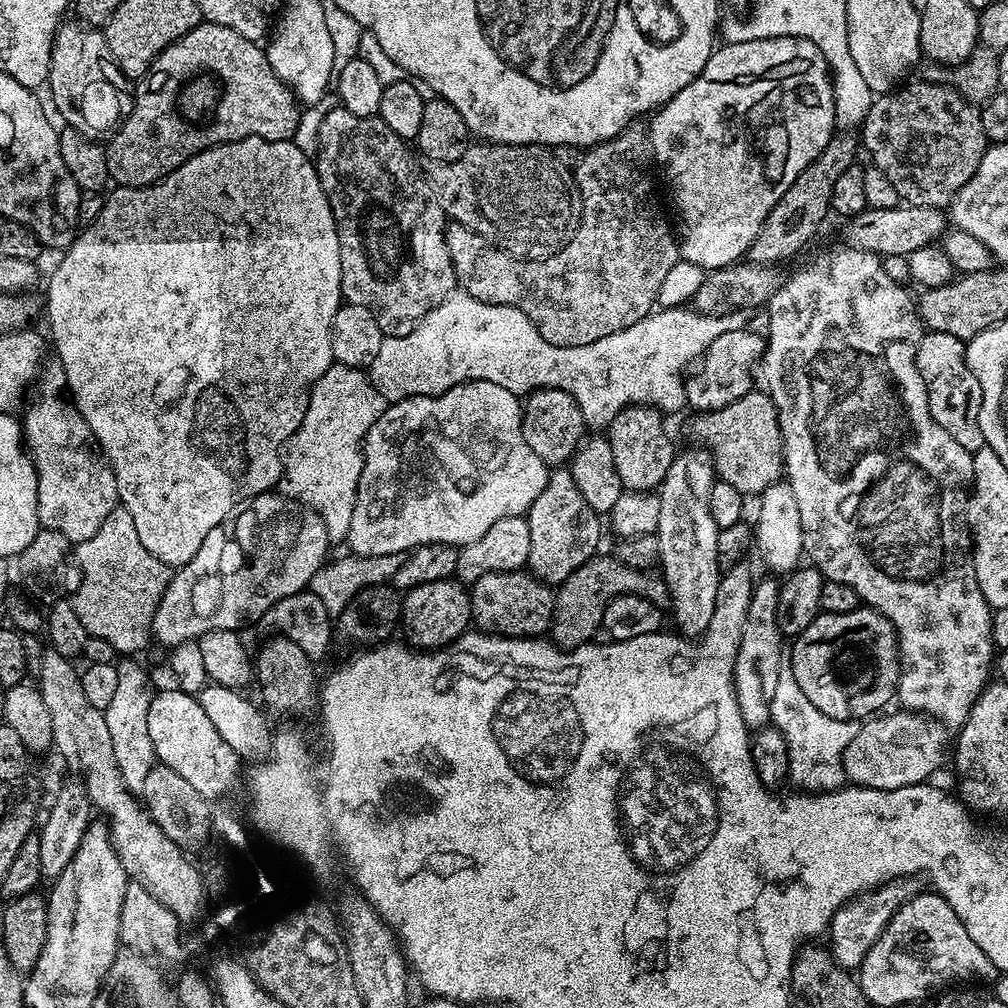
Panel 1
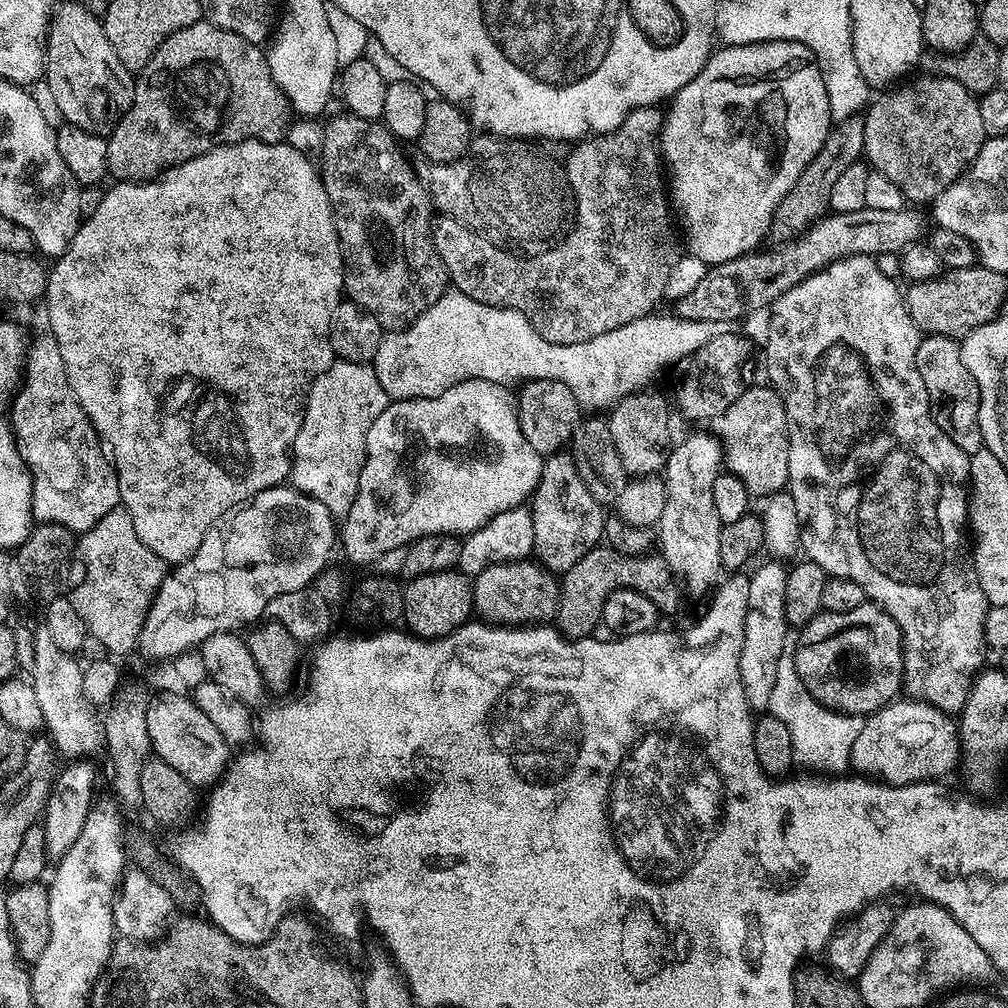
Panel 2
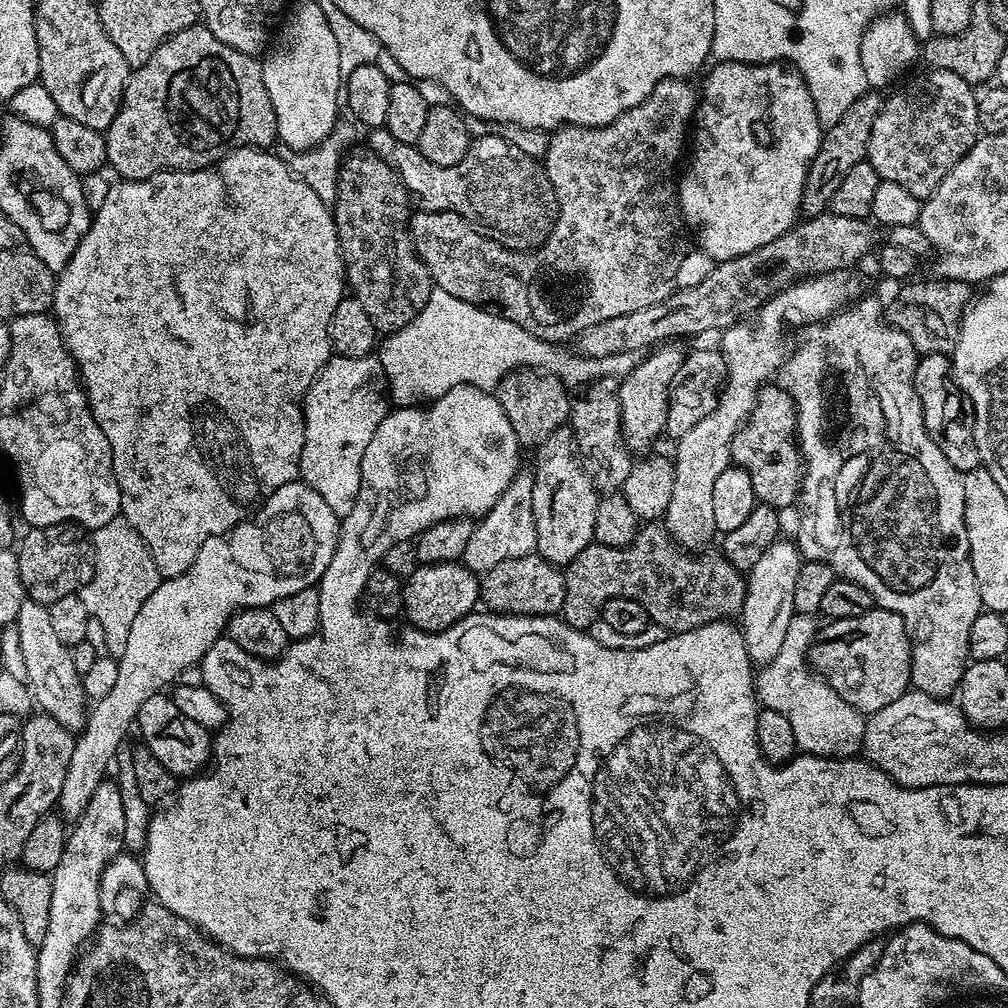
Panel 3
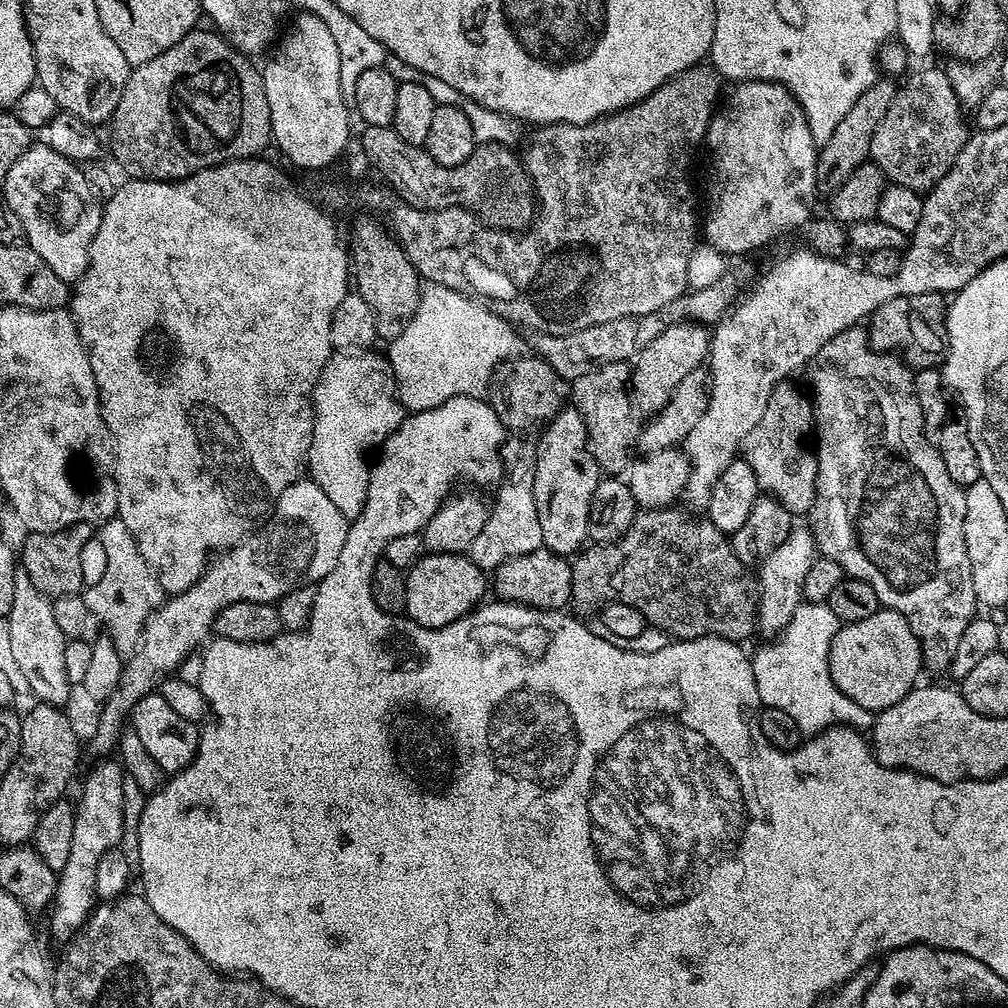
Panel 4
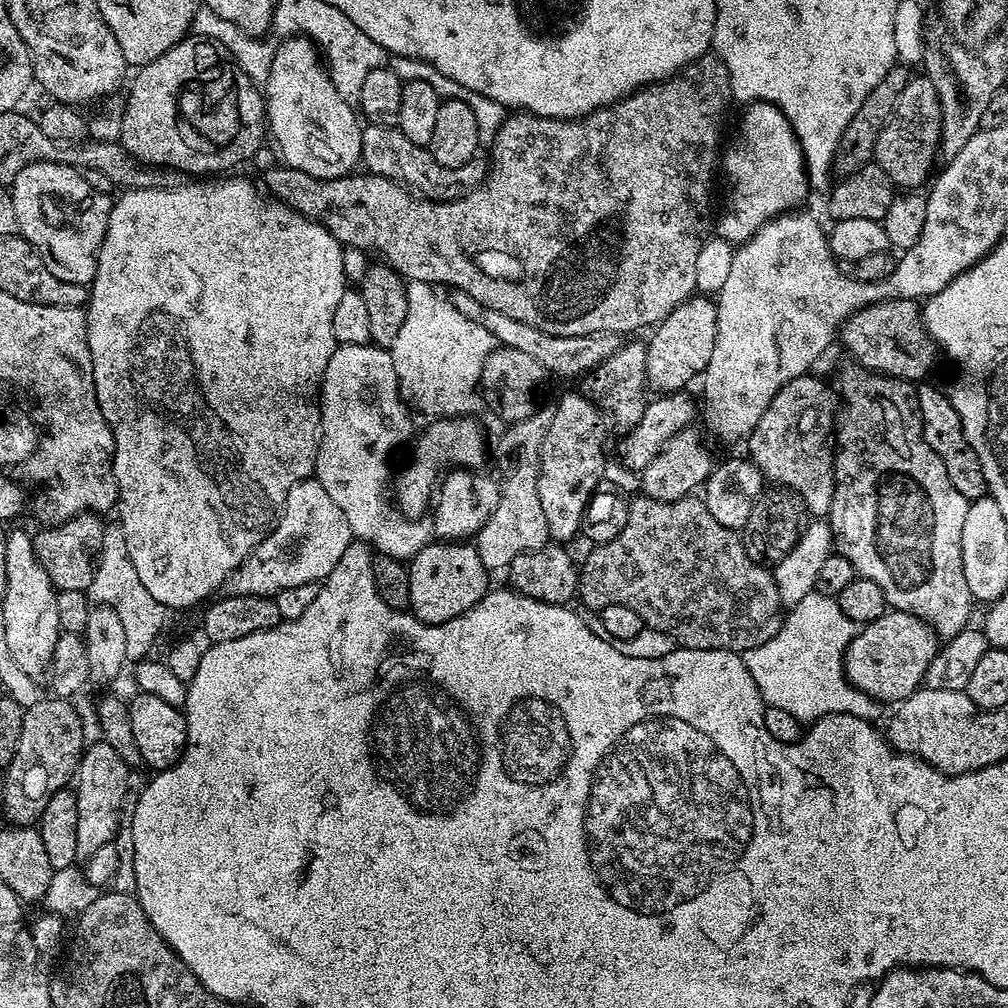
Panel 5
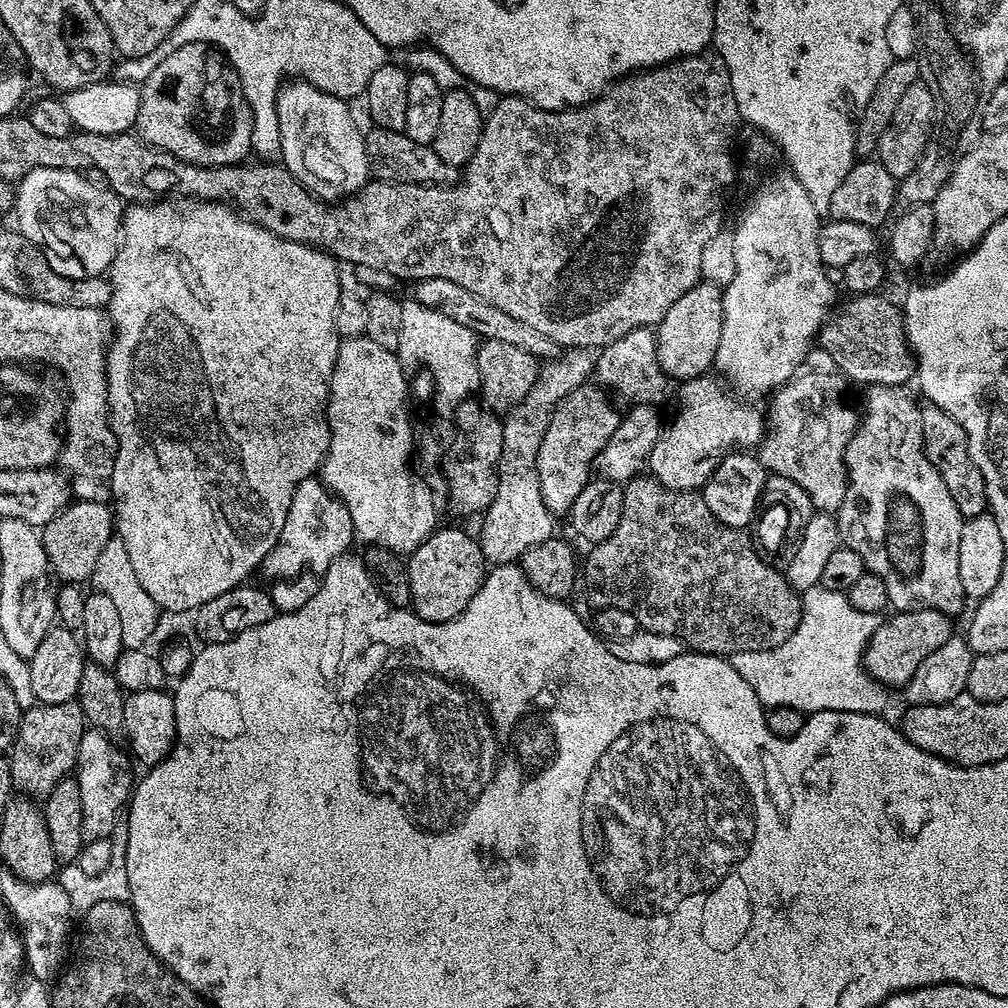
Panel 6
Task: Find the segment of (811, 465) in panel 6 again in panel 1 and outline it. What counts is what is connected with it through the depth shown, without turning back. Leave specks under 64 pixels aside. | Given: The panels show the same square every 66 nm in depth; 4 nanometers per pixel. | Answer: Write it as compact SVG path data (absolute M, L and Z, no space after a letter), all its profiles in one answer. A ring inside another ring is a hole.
M753 390L747 392L742 398L730 402L721 408L704 410L692 424L692 432L696 435L696 440L706 449L710 457L714 472L717 477L732 486L739 492L743 492L745 497L756 498L760 493L772 484L777 483L782 476L782 453L784 451L784 439L780 433L780 423L778 422L778 410L774 406L771 395L767 391Z

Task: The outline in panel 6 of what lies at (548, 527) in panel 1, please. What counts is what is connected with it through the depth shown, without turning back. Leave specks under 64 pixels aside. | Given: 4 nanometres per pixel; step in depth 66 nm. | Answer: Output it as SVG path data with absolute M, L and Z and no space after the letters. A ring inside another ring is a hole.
M589 382L583 384L578 390L566 394L566 398L560 400L560 404L554 410L550 418L550 426L546 426L546 435L542 437L542 446L538 446L536 455L536 469L540 475L540 489L546 506L552 511L553 517L567 517L574 506L574 498L582 494L582 490L588 485L594 476L594 461L602 446L610 442L610 434L618 430L622 419L621 413L616 413L616 408L611 404L609 393L603 387Z

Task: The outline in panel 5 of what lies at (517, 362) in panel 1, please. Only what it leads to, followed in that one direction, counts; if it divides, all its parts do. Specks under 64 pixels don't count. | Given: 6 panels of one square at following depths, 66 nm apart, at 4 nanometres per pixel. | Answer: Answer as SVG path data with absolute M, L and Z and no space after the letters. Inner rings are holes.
M410 280L406 287L406 322L402 322L402 330L398 330L390 349L400 397L409 409L427 418L459 417L478 400L482 366L497 347L496 339L486 326L478 326L478 322L459 312L447 295L439 296L433 285Z

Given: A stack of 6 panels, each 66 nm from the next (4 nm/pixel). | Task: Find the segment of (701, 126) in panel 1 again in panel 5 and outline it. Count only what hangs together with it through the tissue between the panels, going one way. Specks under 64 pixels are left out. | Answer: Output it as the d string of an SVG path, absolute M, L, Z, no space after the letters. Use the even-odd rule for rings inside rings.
M753 102L747 105L745 112L748 113L740 120L740 133L733 138L732 145L729 148L727 145L722 152L722 176L724 172L725 178L728 179L728 209L721 216L719 213L714 224L715 235L723 240L729 240L734 246L739 246L745 240L749 240L773 217L799 209L803 205L800 203L810 195L808 169L804 167L804 155L780 108L766 102Z

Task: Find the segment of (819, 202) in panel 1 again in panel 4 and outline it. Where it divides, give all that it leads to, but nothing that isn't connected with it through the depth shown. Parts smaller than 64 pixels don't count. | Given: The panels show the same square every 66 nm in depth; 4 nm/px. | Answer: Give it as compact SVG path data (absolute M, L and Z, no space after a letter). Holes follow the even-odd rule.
M877 78L873 84L850 106L850 114L838 122L834 134L824 144L819 145L816 153L816 187L821 193L831 194L858 170L858 166L869 163L870 142L874 142L874 130L878 130L878 122L886 118L886 110L890 110L890 102L896 97L897 81L892 78Z

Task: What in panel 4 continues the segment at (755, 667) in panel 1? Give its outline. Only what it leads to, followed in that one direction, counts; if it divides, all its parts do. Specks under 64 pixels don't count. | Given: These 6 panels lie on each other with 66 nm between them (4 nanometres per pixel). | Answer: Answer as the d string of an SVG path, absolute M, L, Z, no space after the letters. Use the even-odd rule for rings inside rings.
M796 526L786 538L786 542L782 542L782 546L778 546L778 550L774 550L774 554L770 554L770 558L766 558L763 564L759 565L756 622L759 631L761 633L764 631L768 635L765 637L775 638L779 636L790 622L790 618L794 618L794 610L802 602L802 582L806 582L806 574L809 573L810 566L816 560L817 555L816 539L812 536L811 527L800 528L800 526Z

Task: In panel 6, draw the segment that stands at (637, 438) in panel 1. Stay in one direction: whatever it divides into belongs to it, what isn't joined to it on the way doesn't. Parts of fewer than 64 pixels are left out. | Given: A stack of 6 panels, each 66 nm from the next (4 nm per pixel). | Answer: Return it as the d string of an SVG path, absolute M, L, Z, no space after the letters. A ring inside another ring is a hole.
M701 282L686 290L686 294L682 294L682 298L678 298L678 302L666 310L655 329L658 362L665 376L683 382L705 375L715 365L718 338L722 334L723 301L721 285Z

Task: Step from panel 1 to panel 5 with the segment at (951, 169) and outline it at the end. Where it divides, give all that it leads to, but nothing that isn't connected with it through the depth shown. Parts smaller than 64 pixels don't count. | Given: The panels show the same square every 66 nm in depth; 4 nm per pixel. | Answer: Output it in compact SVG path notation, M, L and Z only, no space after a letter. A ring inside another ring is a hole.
M913 75L906 82L906 90L902 90L902 94L898 94L898 102L892 108L890 118L878 138L874 163L882 166L882 170L886 170L886 174L897 189L916 190L919 189L916 188L919 184L927 185L929 183L930 177L937 167L936 152L940 151L938 94L927 76Z

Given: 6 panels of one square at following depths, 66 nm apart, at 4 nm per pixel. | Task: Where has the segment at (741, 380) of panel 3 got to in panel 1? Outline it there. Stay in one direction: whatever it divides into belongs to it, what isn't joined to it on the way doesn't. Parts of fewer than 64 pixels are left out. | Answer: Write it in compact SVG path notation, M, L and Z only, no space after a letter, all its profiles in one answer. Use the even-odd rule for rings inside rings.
M681 451L673 460L666 478L658 489L661 512L658 514L658 526L654 533L660 547L659 563L664 564L662 579L668 585L670 609L676 615L676 624L681 633L688 638L699 638L710 626L710 618L714 618L716 602L720 599L720 582L722 569L718 554L718 534L720 529L714 522L714 514L710 514L710 490L714 483L714 465L703 451Z

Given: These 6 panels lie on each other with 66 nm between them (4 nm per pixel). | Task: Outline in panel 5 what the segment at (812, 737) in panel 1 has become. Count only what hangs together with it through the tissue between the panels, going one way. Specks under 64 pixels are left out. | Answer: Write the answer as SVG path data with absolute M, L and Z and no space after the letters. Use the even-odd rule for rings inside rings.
M813 590L802 598L802 602L791 605L783 617L778 634L770 638L770 642L762 642L762 646L754 646L742 654L746 670L750 670L750 678L754 678L754 686L765 705L787 710L802 722L815 722L830 714L854 714L863 720L879 721L881 701L858 690L844 677L844 651L857 631L856 623L838 610L838 602L831 596Z

